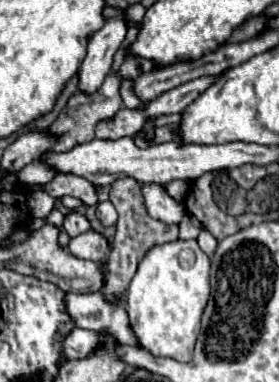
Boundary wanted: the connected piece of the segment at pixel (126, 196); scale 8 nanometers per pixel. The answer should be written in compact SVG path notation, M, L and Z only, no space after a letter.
M128 177L114 181L112 189L110 189L110 201L118 211L118 225L116 225L118 231L116 231L116 237L114 237L114 249L112 249L108 265L106 265L106 285L102 287L102 293L108 299L118 297L128 289L128 285L130 285L134 273L136 273L136 267L140 265L142 257L154 245L164 245L164 243L178 239L178 225L166 225L166 223L156 221L148 215L138 181L128 179Z

